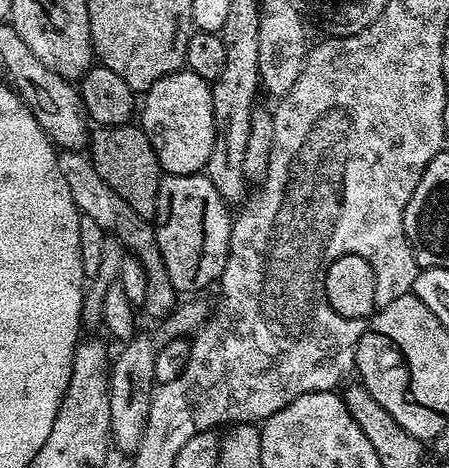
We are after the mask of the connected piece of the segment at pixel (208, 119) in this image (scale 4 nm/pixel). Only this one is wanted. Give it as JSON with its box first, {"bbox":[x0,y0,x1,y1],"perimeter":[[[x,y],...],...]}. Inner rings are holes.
{"bbox":[139,70,216,176],"perimeter":[[[182,70],[159,78],[149,91],[144,93],[145,105],[140,105],[139,126],[147,134],[161,163],[162,173],[171,176],[192,176],[200,173],[211,158],[216,140],[216,120],[212,112],[212,90],[210,81],[199,78],[199,74]]]}

